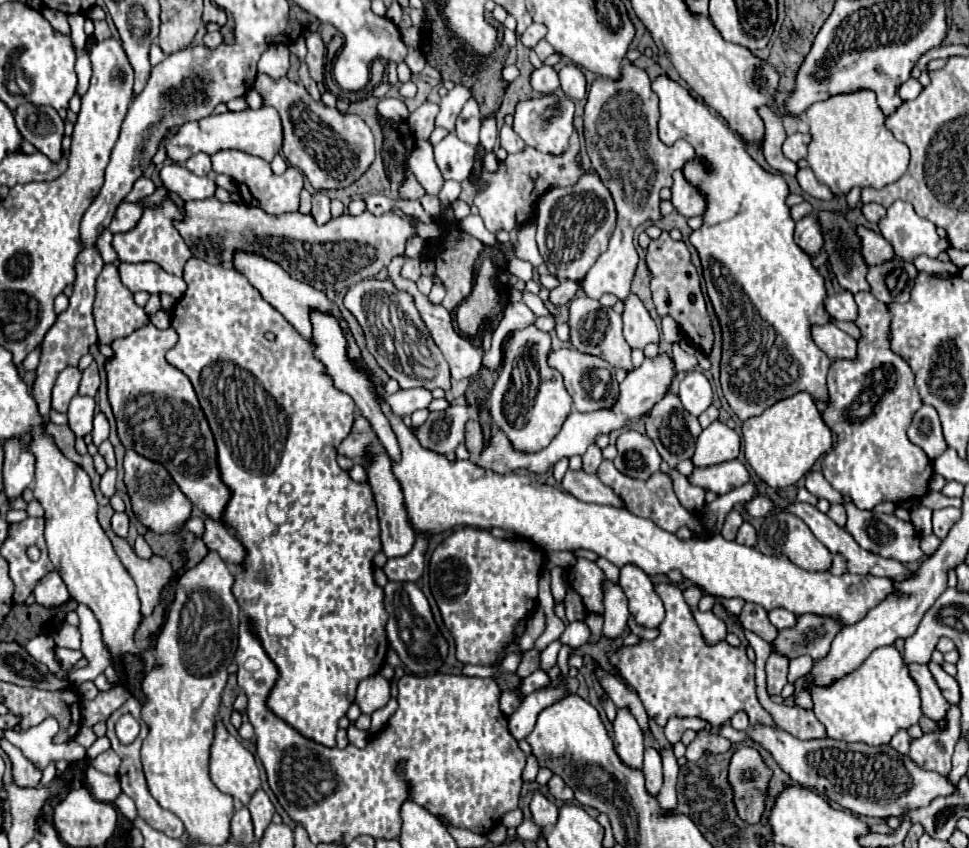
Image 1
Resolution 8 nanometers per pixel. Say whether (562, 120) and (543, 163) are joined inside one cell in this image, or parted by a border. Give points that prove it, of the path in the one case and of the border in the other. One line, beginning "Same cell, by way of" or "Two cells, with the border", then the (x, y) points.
Two cells, with the border (532, 148), (546, 154), (561, 156), (569, 149), (569, 141), (574, 129)

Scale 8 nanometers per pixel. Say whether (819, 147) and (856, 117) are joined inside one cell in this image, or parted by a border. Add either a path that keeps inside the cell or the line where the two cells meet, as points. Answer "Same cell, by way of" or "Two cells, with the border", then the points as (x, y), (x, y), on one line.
Same cell, by way of (825, 147)

